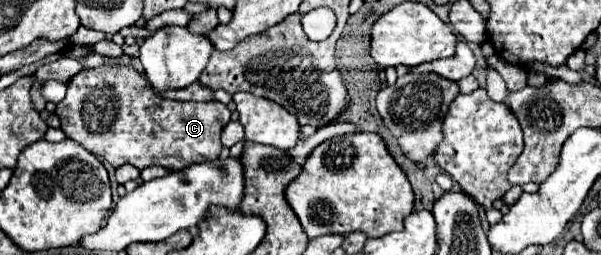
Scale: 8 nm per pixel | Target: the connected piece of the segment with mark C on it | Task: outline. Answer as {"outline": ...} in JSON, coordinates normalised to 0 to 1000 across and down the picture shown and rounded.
{"outline":[[[163,259],[130,282],[103,400],[93,408],[100,510],[183,651],[220,643],[230,667],[273,651],[303,667],[366,612],[366,518],[383,478],[383,431],[366,400],[296,400],[270,384],[223,267]]]}

